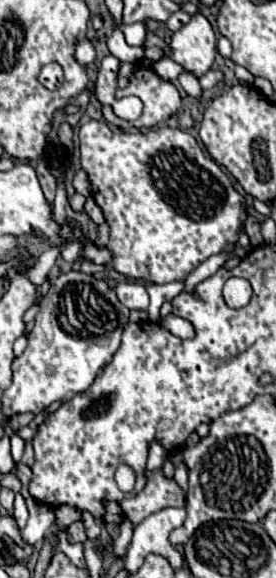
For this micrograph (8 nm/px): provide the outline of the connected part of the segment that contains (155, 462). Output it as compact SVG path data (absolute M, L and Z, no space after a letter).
M153 440L149 446L149 462L147 462L147 470L155 470L159 468L165 460L167 460L169 452L165 450L165 446L159 440Z

